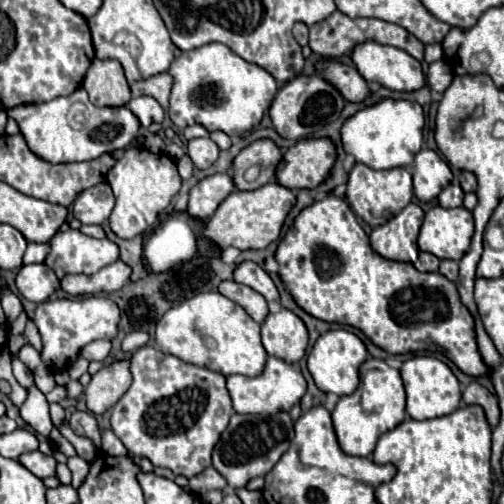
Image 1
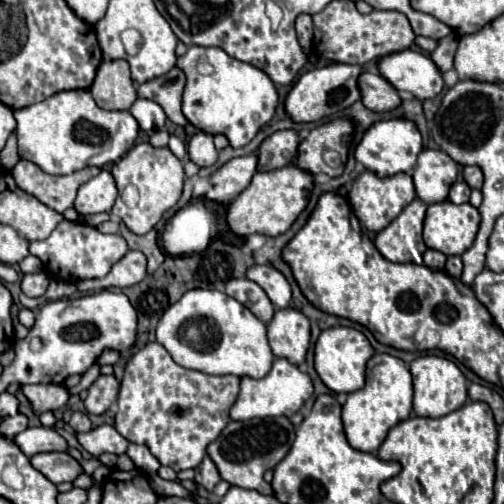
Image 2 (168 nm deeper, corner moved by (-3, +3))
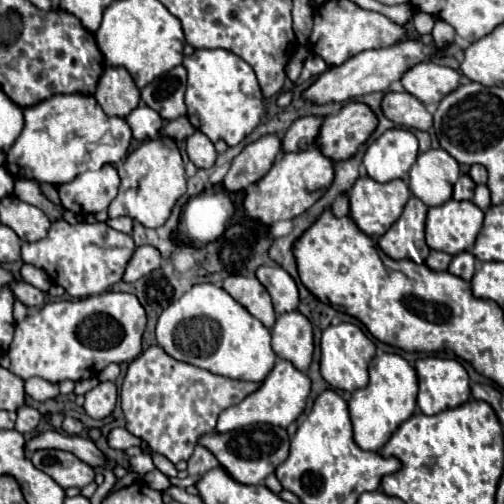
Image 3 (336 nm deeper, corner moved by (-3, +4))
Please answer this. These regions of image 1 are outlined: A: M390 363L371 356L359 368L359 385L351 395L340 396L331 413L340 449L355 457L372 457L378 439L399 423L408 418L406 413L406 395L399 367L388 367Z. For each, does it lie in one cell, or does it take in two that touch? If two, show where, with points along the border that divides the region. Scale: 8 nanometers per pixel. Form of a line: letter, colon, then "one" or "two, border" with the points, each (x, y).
A: one

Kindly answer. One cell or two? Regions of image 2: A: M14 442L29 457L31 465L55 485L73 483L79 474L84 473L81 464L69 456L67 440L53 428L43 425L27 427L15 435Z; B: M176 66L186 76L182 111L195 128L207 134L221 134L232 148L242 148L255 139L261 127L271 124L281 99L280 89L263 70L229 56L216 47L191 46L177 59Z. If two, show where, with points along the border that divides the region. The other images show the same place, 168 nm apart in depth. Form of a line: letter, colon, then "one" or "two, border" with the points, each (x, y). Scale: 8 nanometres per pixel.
A: two, border (67, 453), (64, 451), (45, 451), (35, 453), (30, 459)
B: one

